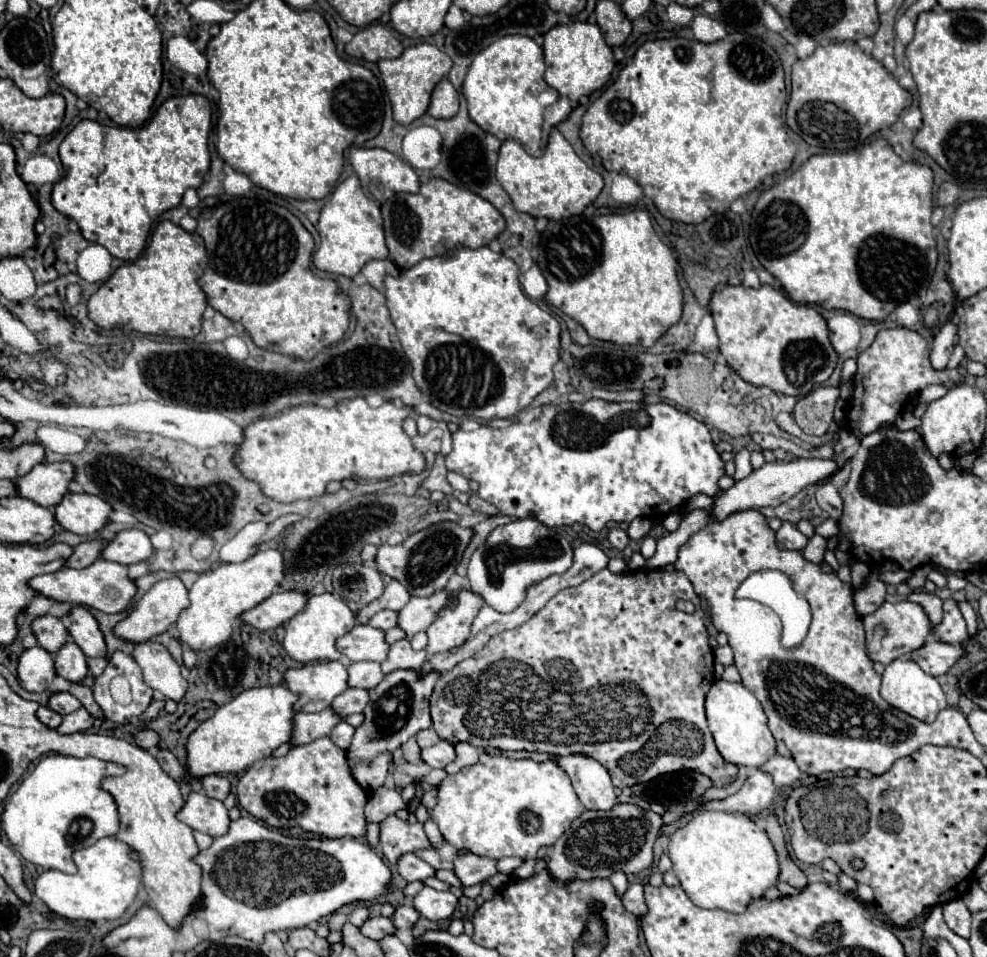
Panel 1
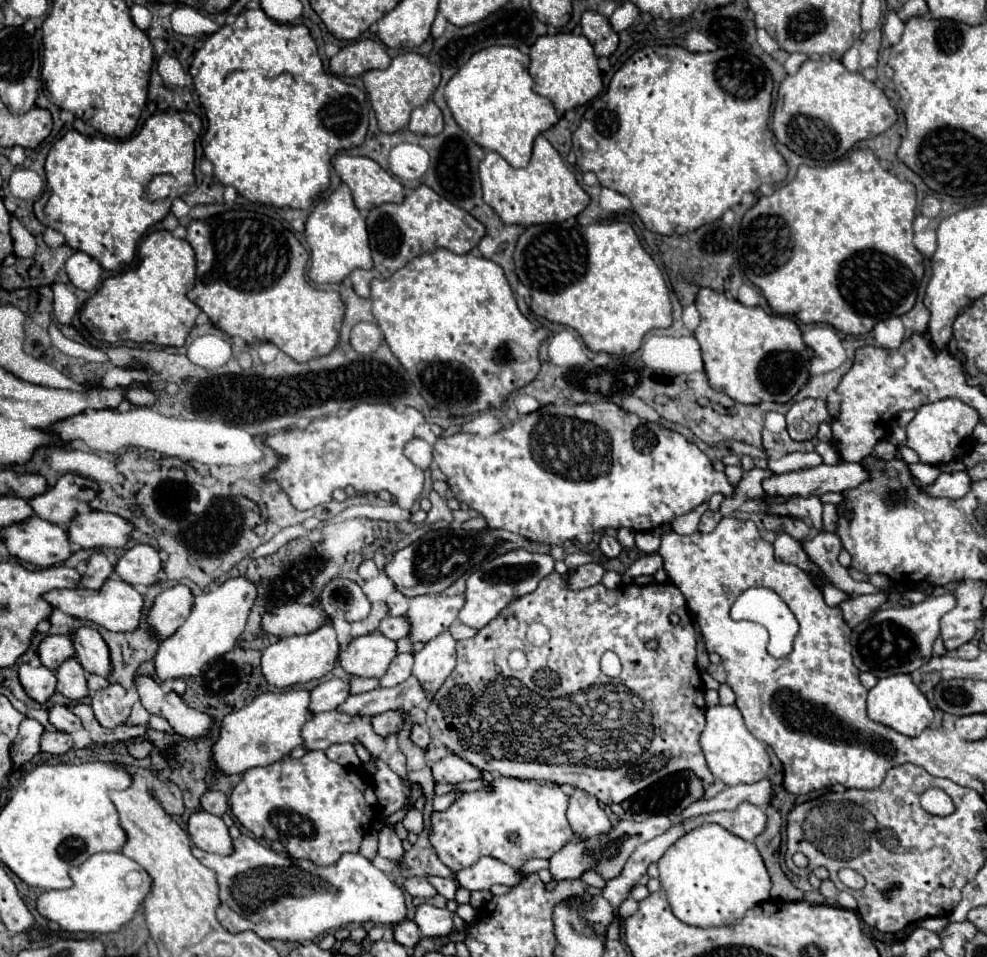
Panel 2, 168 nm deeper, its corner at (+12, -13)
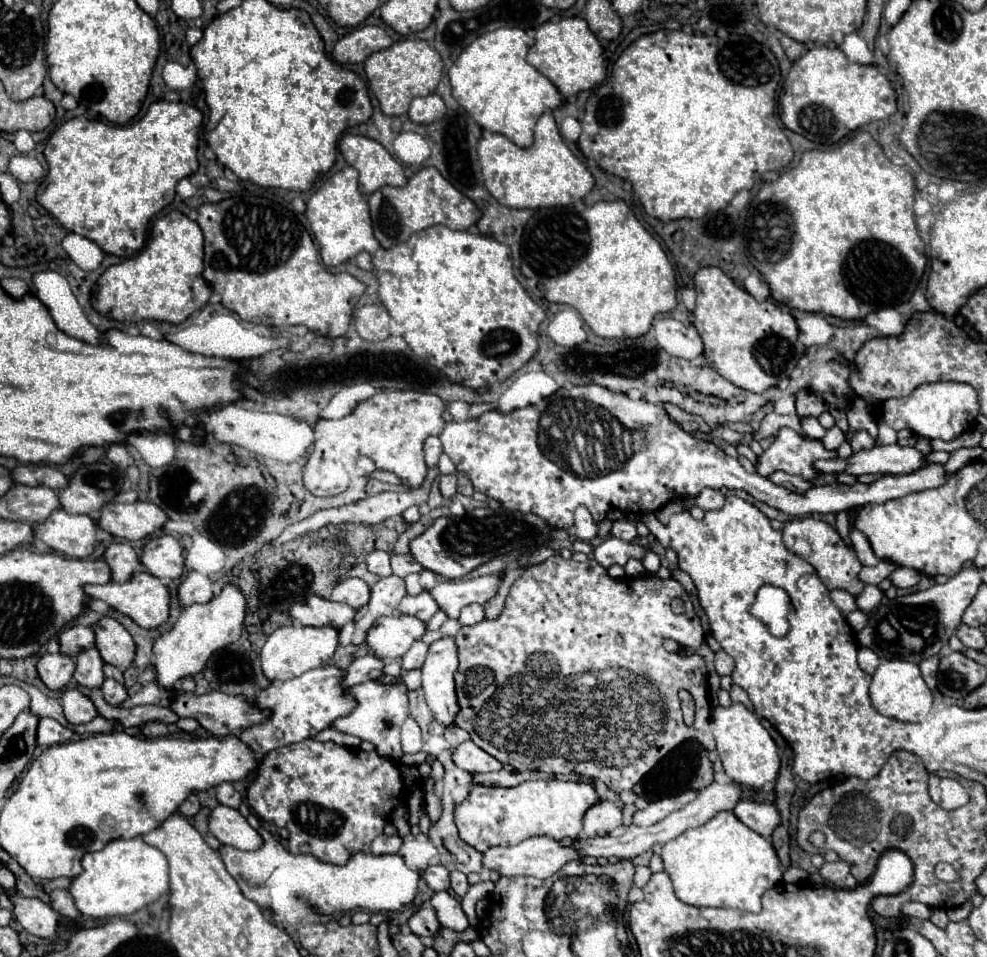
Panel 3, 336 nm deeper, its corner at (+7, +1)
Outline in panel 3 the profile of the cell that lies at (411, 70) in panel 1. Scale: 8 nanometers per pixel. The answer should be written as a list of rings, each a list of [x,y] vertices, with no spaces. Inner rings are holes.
[[[401,40],[385,50],[373,52],[364,62],[364,71],[369,89],[377,96],[381,110],[387,116],[401,116],[409,110],[413,98],[435,92],[443,74],[443,61],[427,40]]]

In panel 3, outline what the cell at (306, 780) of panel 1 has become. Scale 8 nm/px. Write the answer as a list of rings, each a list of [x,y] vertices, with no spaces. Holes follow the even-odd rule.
[[[311,738],[269,752],[261,760],[257,778],[247,790],[247,800],[263,820],[289,830],[291,854],[313,854],[321,862],[343,866],[353,854],[369,852],[373,838],[383,834],[389,814],[393,814],[395,808],[405,806],[403,790],[405,786],[399,766],[381,758],[377,752],[363,752],[359,748],[317,742]]]

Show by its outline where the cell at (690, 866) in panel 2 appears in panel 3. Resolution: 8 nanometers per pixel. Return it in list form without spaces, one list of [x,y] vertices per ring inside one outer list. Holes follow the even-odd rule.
[[[719,812],[703,826],[689,828],[675,840],[669,840],[667,844],[663,844],[661,858],[667,874],[671,876],[677,898],[691,906],[717,906],[717,908],[725,906],[745,912],[761,912],[763,892],[773,888],[783,878],[783,868],[771,840],[747,828],[733,812]]]

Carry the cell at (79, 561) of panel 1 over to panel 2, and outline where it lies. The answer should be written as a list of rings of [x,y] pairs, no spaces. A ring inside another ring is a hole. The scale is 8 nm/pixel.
[[[94,552],[88,558],[86,564],[86,572],[80,578],[80,586],[82,588],[92,588],[98,590],[102,586],[102,582],[112,574],[112,562],[108,562],[108,558],[102,552]]]

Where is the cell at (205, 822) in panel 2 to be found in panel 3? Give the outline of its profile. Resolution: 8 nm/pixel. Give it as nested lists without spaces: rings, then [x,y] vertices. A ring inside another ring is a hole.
[[[217,806],[209,816],[209,832],[221,842],[235,846],[239,850],[257,850],[263,846],[263,838],[249,822],[239,814],[239,810],[229,806]]]

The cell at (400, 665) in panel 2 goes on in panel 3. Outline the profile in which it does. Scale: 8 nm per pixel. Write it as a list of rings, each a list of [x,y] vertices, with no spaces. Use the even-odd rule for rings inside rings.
[[[415,642],[409,652],[403,656],[403,670],[413,670],[413,668],[421,668],[423,662],[425,662],[425,656],[427,656],[427,650],[429,646],[425,642]]]

